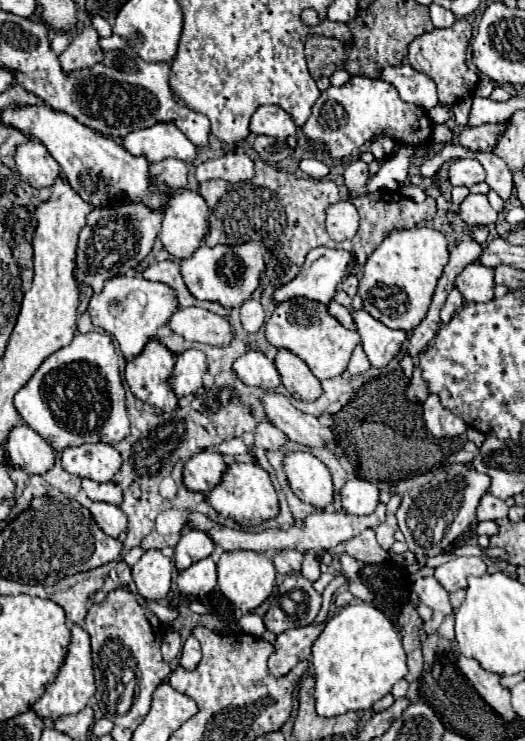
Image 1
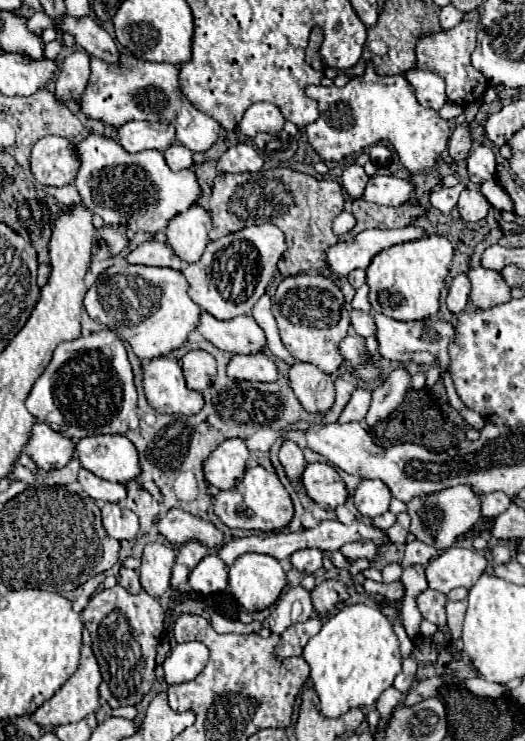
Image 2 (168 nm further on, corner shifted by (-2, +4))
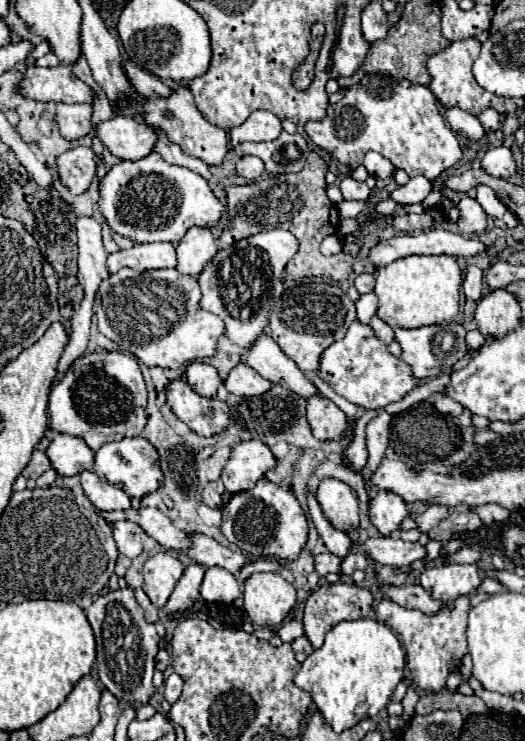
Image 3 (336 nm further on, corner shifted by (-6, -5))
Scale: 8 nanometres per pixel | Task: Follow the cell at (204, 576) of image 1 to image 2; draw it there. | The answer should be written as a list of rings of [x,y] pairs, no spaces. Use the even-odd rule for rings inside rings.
[[[208,554],[190,572],[188,584],[190,588],[194,588],[204,596],[214,592],[224,592],[228,586],[228,566],[216,554]]]

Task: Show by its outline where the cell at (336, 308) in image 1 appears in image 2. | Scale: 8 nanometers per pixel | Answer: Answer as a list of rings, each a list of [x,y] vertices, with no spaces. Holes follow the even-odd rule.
[[[350,310],[350,318],[352,318],[352,326],[354,330],[368,338],[368,336],[374,336],[374,318],[368,314],[368,312],[360,312],[360,310]]]

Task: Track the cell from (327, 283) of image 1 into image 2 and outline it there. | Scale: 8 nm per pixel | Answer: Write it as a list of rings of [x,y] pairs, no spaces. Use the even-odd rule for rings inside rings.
[[[406,226],[406,230],[364,230],[358,236],[332,246],[326,252],[328,266],[338,274],[338,278],[346,278],[356,268],[368,268],[378,252],[394,244],[420,240],[424,236],[426,230],[418,226]]]

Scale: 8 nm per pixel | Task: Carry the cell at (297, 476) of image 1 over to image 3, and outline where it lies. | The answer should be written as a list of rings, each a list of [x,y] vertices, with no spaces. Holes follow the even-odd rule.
[[[324,477],[318,485],[316,499],[336,529],[348,533],[358,527],[358,495],[352,487],[338,479]]]

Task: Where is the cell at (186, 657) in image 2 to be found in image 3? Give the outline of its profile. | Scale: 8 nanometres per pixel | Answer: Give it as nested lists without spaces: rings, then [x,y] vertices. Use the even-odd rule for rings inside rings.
[[[172,673],[166,681],[164,681],[164,699],[168,703],[176,703],[180,693],[182,693],[182,687],[184,687],[184,679],[178,675],[178,673]]]

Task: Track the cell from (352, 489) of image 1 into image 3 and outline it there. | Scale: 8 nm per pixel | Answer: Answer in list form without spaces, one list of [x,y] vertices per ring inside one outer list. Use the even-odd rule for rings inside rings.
[[[378,491],[376,497],[370,499],[370,509],[368,509],[370,523],[382,535],[388,535],[394,529],[398,529],[402,519],[406,519],[408,515],[410,509],[406,507],[406,503],[402,503],[402,499],[398,499],[398,495],[390,491]]]

